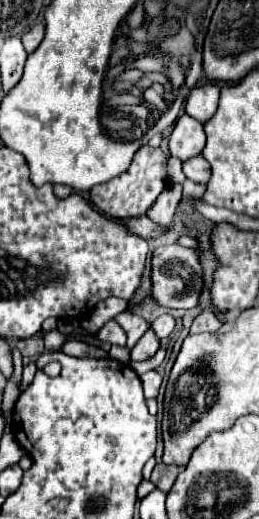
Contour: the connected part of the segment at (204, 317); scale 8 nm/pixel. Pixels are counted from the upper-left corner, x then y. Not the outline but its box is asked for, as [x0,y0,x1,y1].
[190,309,222,335]

